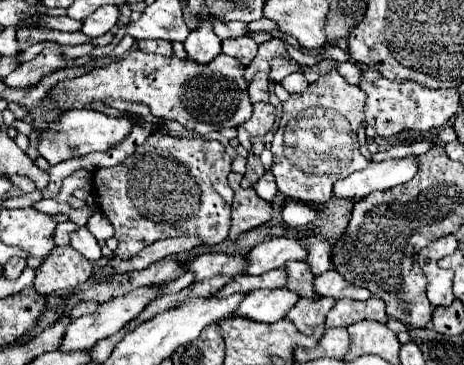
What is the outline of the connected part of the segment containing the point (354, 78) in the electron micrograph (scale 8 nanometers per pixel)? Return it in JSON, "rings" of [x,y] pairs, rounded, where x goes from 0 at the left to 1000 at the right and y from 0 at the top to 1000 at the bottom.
{"rings":[[[733,173],[728,178],[728,195],[733,195],[733,205],[754,227],[754,233],[772,233],[776,227],[776,211],[780,211],[780,195],[763,178],[763,173]]]}

